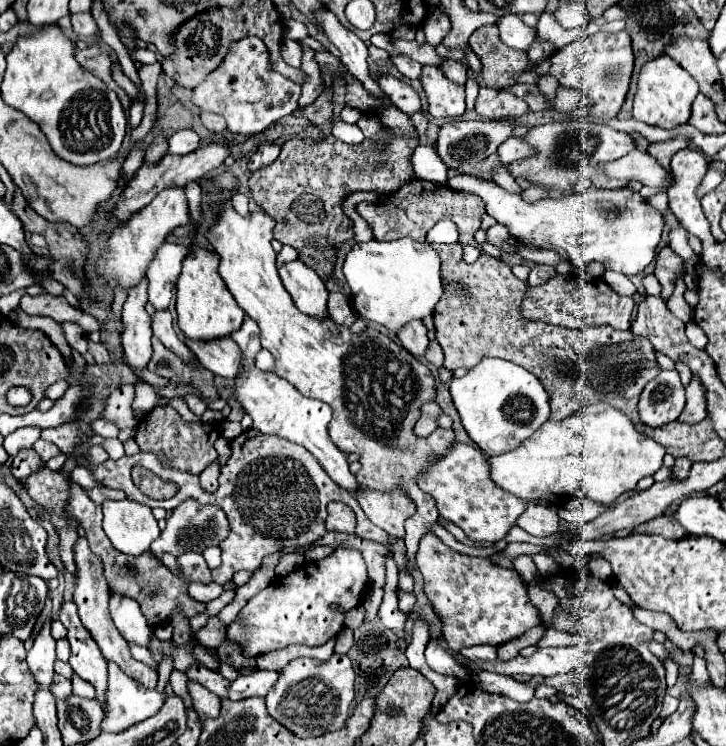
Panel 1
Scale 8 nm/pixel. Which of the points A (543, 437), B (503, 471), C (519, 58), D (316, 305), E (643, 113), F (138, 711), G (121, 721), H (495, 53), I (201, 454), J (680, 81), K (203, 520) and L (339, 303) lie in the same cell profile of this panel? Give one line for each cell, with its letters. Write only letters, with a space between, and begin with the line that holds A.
A B
C H
D
E J
F G
I
K
L

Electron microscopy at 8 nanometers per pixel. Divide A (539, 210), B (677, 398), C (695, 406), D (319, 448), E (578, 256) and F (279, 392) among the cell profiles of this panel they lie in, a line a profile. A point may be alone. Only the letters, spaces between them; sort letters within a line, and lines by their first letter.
A E
B
C
D F

